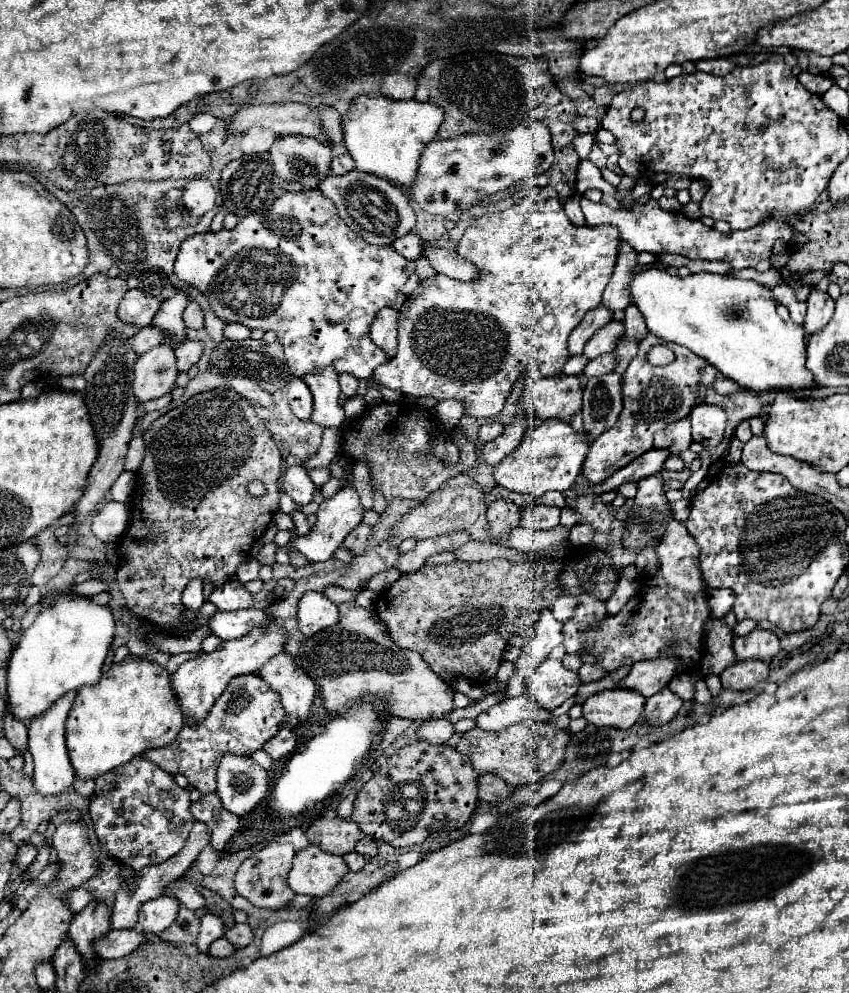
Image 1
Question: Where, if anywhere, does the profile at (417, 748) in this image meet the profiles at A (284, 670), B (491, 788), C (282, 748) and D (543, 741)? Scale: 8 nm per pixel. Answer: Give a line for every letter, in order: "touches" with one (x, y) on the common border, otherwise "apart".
A: apart
B: touches (477, 788)
C: apart
D: touches (470, 760)

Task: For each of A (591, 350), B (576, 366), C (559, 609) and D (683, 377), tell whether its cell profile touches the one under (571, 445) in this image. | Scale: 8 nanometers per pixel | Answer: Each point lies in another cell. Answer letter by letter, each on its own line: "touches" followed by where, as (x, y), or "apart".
A: apart
B: apart
C: apart
D: touches (584, 457)

